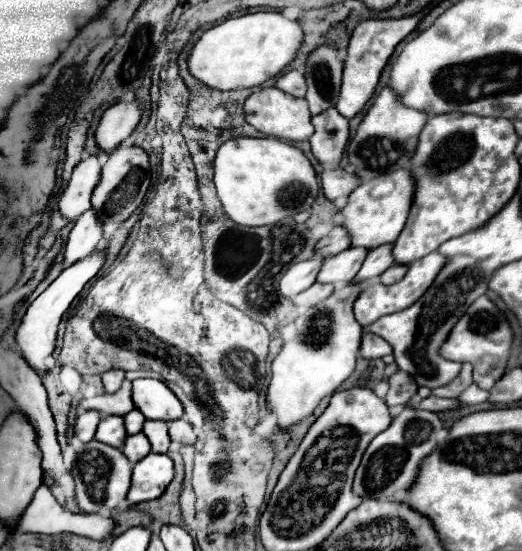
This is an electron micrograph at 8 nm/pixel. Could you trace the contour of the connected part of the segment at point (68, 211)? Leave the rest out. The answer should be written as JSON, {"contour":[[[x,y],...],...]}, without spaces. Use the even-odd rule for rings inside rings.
{"contour":[[[90,155],[88,159],[80,161],[58,199],[58,211],[64,219],[74,221],[78,215],[90,209],[90,195],[100,179],[102,171],[102,157]]]}

